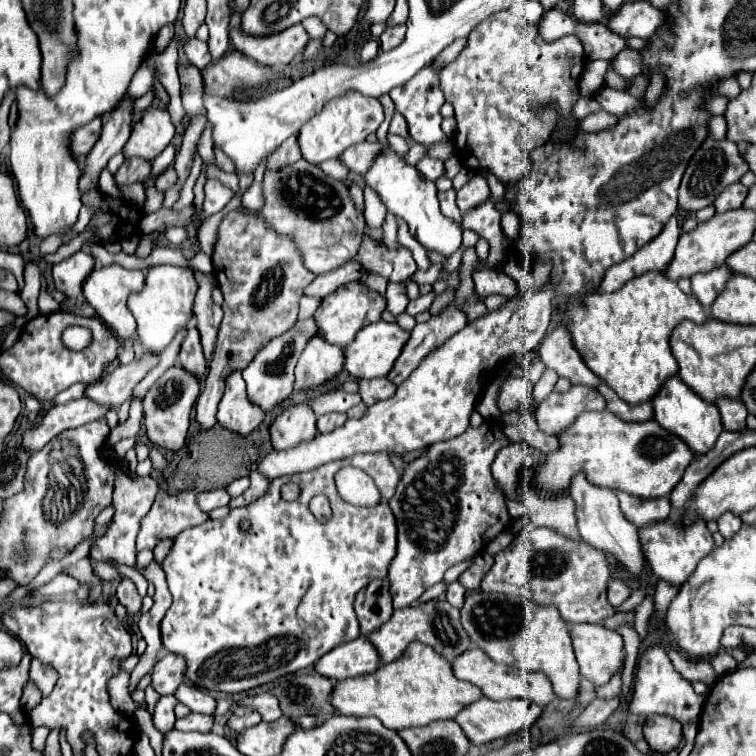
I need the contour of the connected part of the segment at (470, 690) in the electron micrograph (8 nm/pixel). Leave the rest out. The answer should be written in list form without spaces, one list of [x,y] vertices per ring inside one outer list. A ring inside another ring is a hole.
[[[411,642],[401,658],[379,666],[371,674],[337,680],[331,692],[331,704],[341,716],[375,716],[389,730],[425,726],[433,720],[455,718],[463,706],[477,698],[481,698],[479,688],[471,682],[457,680],[453,676],[451,664],[421,642]]]

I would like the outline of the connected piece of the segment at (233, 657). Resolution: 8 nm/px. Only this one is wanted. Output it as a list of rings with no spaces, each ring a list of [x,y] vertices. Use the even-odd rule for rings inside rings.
[[[385,452],[355,454],[309,472],[275,478],[269,492],[257,502],[231,510],[223,520],[207,520],[205,524],[181,532],[169,556],[163,560],[173,604],[161,620],[161,640],[163,648],[185,658],[187,678],[207,690],[243,692],[283,674],[307,668],[333,646],[355,640],[359,636],[359,622],[353,616],[355,594],[369,580],[385,578],[389,562],[395,556],[397,528],[387,500],[393,496],[397,480],[399,472]],[[343,466],[361,468],[375,480],[381,492],[381,502],[377,506],[359,508],[341,500],[333,484],[333,474]],[[285,482],[297,482],[301,486],[303,492],[299,500],[283,502],[279,488]],[[317,494],[325,494],[331,502],[333,520],[327,524],[319,524],[307,508],[309,500]],[[243,520],[249,522],[249,530],[241,530]]]

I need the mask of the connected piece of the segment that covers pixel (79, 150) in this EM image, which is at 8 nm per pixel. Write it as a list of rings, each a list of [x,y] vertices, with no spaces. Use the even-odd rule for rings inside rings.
[[[101,118],[91,120],[83,128],[77,128],[77,132],[73,132],[73,136],[71,136],[73,154],[79,158],[85,158],[91,152],[91,148],[95,146],[95,142],[101,138],[101,128],[103,128]]]

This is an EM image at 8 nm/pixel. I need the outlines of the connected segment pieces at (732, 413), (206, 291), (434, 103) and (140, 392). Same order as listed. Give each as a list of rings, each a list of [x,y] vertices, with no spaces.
[[[721,398],[715,402],[715,406],[721,412],[721,422],[725,430],[737,430],[737,428],[745,428],[745,418],[747,418],[747,408],[745,404],[741,404],[741,400],[727,400]]]
[[[195,272],[195,276],[199,282],[199,290],[197,290],[193,312],[197,318],[197,330],[201,334],[205,358],[207,358],[207,362],[211,362],[211,356],[213,356],[215,344],[217,344],[217,332],[219,332],[219,324],[223,318],[223,310],[221,310],[221,306],[213,304],[213,300],[211,300],[213,274]]]
[[[427,64],[407,84],[397,86],[389,92],[391,100],[395,102],[395,108],[405,116],[405,120],[409,124],[411,140],[415,140],[419,144],[433,144],[433,142],[447,138],[441,130],[441,114],[439,114],[439,108],[445,102],[443,92],[439,88],[439,72],[441,72],[441,68],[437,68],[435,64]]]
[[[181,330],[181,332],[177,332],[175,340],[173,340],[173,342],[171,342],[163,352],[161,352],[161,356],[159,356],[159,358],[161,358],[161,360],[159,360],[159,364],[157,364],[157,366],[155,366],[155,368],[145,376],[145,378],[143,378],[143,382],[137,386],[135,396],[141,396],[141,398],[143,398],[143,396],[145,396],[145,392],[153,386],[153,382],[155,382],[155,380],[157,380],[157,378],[167,370],[167,368],[171,368],[171,366],[177,362],[175,358],[177,358],[177,354],[179,354],[179,346],[181,346],[183,338],[185,338],[185,332],[183,332],[183,330]]]

